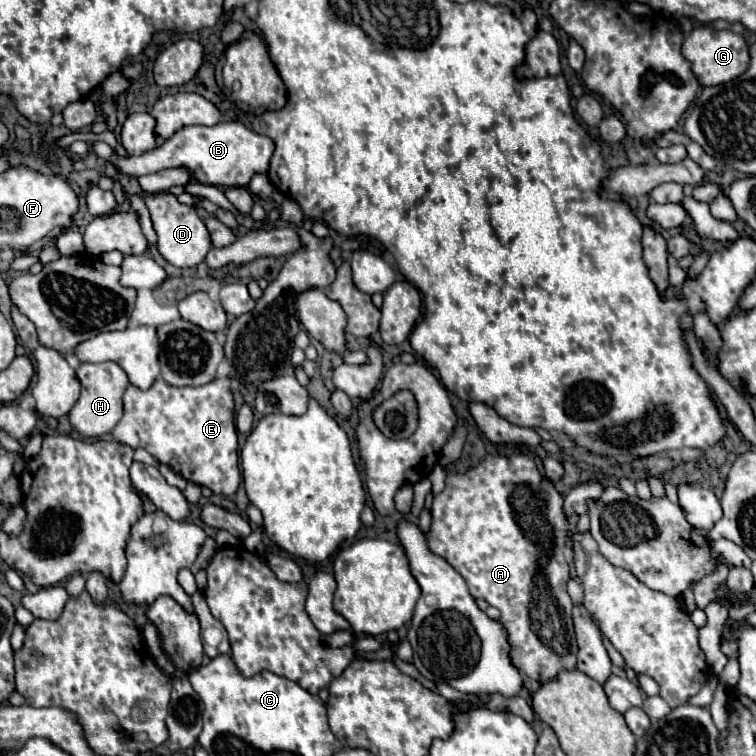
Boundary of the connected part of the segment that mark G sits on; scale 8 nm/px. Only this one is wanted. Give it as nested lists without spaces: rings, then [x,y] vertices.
[[[713,26],[695,28],[685,38],[681,52],[691,62],[693,74],[697,76],[701,86],[725,84],[725,82],[741,76],[741,72],[745,72],[745,68],[749,66],[749,46],[743,40],[743,36],[739,36],[731,30],[715,30]]]

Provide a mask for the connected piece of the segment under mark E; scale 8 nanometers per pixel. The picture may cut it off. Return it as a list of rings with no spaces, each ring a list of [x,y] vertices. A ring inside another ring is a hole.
[[[157,378],[149,390],[129,386],[123,396],[123,418],[113,428],[113,438],[131,448],[145,448],[185,480],[209,488],[213,494],[233,496],[241,484],[237,456],[235,400],[229,380],[217,378],[205,386],[175,388]]]

